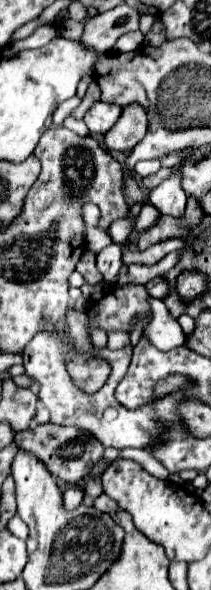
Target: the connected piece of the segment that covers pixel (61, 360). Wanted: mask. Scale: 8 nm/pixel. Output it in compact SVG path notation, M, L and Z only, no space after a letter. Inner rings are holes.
M69 306L69 308L67 308L67 314L65 314L65 320L63 320L63 328L59 328L59 334L57 334L57 328L55 328L55 330L47 330L47 328L43 326L43 328L33 336L31 344L27 344L27 346L23 348L23 352L21 352L21 354L23 354L23 366L25 366L27 374L39 382L39 394L37 394L37 396L39 396L39 400L45 404L45 408L51 412L51 422L55 422L55 424L65 424L65 426L87 428L91 434L95 434L95 436L99 438L99 442L101 442L103 446L113 446L113 448L117 448L117 450L127 448L127 446L131 446L131 448L145 448L147 444L153 444L155 438L157 438L157 434L159 434L159 422L155 420L153 410L151 410L151 408L141 408L141 410L135 410L135 412L133 412L133 410L127 410L125 406L121 406L121 404L115 400L115 388L117 388L119 382L124 378L129 367L129 362L131 362L131 354L133 354L131 346L127 344L125 348L121 348L121 350L117 350L117 352L111 352L111 350L107 350L107 348L101 350L99 354L97 354L97 352L91 352L93 356L101 356L101 360L107 360L107 362L109 362L111 374L109 374L107 382L101 386L101 390L97 390L97 392L93 392L93 394L87 394L87 392L83 392L83 390L73 382L73 378L69 376L69 372L67 372L67 358L79 356L79 354L85 352L89 346L91 346L91 338L87 336L87 314L75 310L73 306Z

